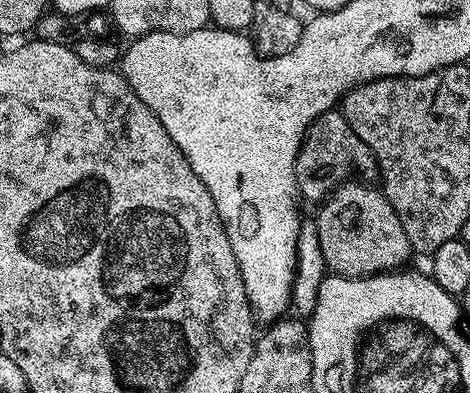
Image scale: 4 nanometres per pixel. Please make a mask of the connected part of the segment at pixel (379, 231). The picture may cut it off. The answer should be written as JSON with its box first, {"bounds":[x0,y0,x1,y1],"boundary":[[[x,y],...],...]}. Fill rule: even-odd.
{"bounds":[315,180,412,277],"boundary":[[[354,180],[341,184],[331,196],[321,203],[318,214],[315,213],[316,229],[322,247],[325,267],[333,274],[342,277],[366,277],[380,272],[401,269],[412,256],[412,247],[406,230],[398,219],[393,206],[377,187]]]}

